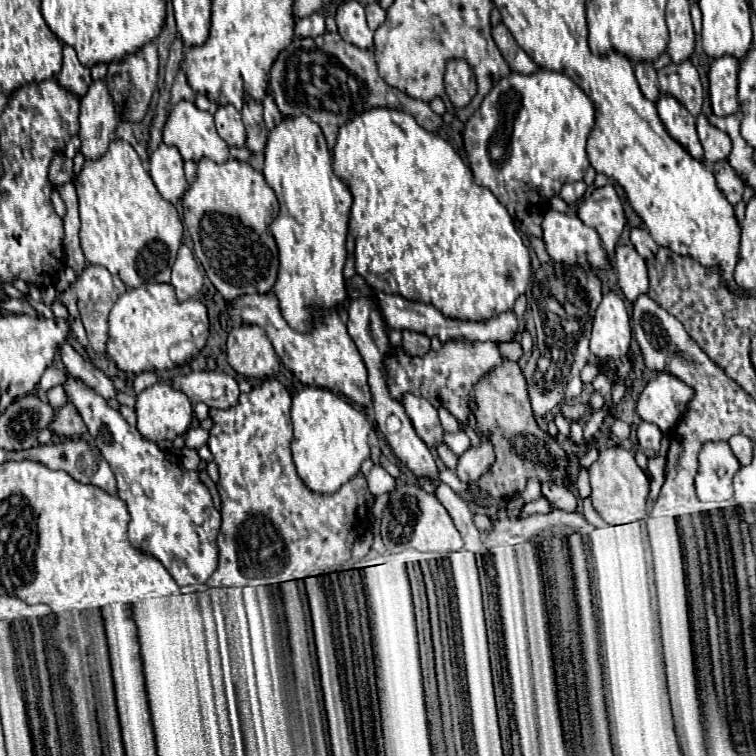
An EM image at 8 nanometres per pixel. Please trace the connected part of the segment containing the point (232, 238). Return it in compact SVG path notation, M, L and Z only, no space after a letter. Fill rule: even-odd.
M210 158L198 162L196 180L182 196L182 220L192 236L194 254L202 262L206 276L226 300L272 290L278 272L278 252L270 222L276 214L278 198L274 190L266 184L264 174L248 162L234 158L222 164Z

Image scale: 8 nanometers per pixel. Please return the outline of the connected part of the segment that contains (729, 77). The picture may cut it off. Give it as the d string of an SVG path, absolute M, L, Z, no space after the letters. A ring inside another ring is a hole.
M724 56L710 66L710 104L716 116L728 116L738 112L738 60Z

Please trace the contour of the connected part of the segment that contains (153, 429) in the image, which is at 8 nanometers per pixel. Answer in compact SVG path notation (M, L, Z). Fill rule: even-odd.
M156 382L154 386L142 390L136 398L136 414L138 414L138 430L144 438L158 442L158 440L174 440L176 436L186 434L192 422L192 404L188 396L174 388L170 382Z

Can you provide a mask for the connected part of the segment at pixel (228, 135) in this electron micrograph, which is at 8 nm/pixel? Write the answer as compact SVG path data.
M218 106L214 120L216 120L216 130L218 130L220 138L228 146L238 146L238 148L244 146L246 132L244 132L242 116L240 116L240 112L236 112L234 106Z

